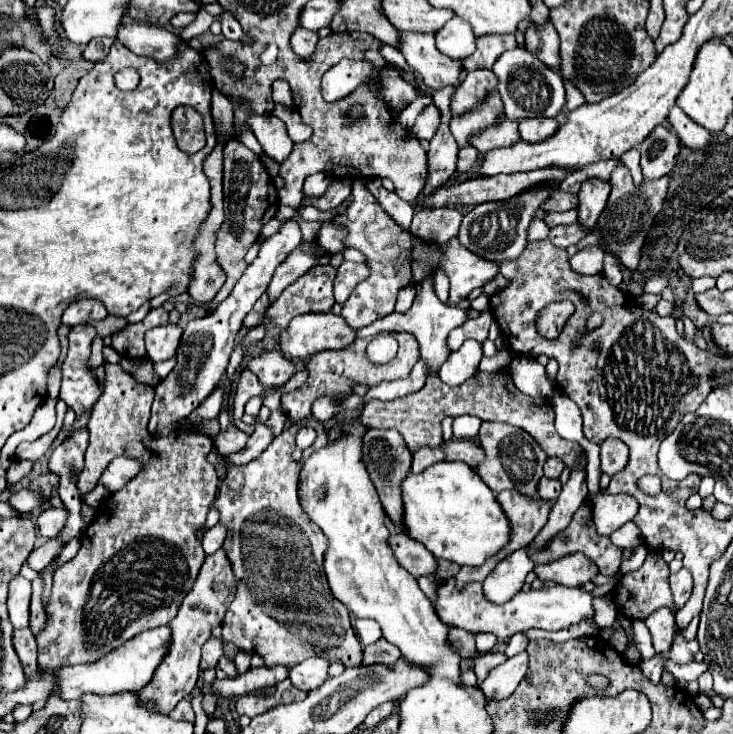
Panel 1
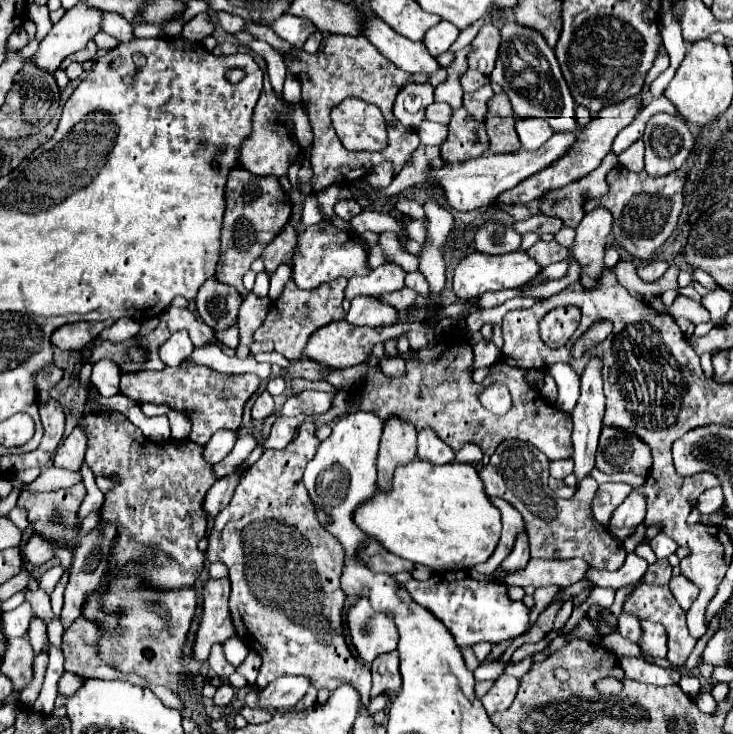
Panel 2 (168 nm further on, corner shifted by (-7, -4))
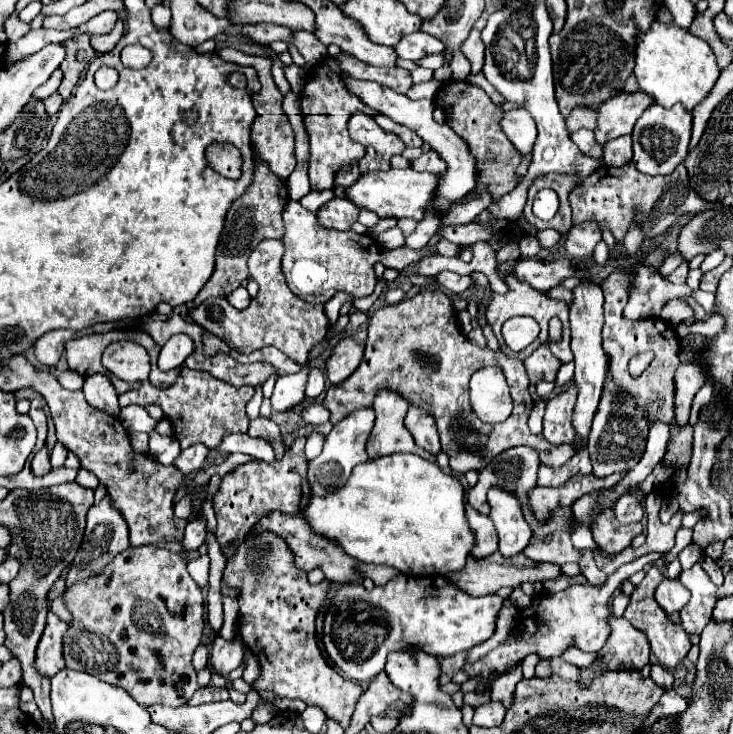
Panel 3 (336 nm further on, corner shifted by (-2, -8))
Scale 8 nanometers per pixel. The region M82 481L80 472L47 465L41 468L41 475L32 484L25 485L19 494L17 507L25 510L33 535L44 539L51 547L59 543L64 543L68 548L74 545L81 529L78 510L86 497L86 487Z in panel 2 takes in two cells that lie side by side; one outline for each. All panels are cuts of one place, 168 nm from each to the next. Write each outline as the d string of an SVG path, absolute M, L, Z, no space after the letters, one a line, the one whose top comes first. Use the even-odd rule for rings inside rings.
M47 465L41 468L41 475L32 484L25 485L23 490L50 492L58 488L71 487L82 481L80 472Z
M83 482L71 487L51 490L50 492L23 490L19 494L17 507L25 510L27 519L32 525L33 535L44 539L51 547L64 543L66 547L70 548L74 545L76 537L79 536L81 524L78 521L78 510L85 497L86 487Z

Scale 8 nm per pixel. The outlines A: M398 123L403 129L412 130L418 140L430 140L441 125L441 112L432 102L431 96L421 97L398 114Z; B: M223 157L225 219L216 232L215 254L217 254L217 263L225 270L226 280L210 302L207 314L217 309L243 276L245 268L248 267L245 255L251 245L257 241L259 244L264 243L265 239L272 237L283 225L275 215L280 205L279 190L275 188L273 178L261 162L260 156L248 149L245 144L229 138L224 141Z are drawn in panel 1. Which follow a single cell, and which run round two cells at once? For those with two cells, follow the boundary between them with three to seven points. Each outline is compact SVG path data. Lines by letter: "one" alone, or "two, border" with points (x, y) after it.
A: two, border (431, 102), (416, 117), (412, 129)
B: two, border (275, 217), (273, 216), (260, 229), (257, 240)

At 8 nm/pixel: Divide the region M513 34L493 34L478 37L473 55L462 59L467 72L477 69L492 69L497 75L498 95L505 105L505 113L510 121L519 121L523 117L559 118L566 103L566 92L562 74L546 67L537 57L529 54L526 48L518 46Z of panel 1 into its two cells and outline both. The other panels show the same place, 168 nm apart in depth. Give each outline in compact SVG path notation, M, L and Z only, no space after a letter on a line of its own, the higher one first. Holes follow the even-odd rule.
M493 34L478 37L473 55L462 59L464 68L467 72L481 68L492 69L501 54L518 47L515 39L513 34Z
M518 46L505 51L494 63L492 70L499 79L497 93L505 105L507 119L519 121L523 117L560 117L560 112L566 103L562 74L546 67L537 57L529 54L526 48Z

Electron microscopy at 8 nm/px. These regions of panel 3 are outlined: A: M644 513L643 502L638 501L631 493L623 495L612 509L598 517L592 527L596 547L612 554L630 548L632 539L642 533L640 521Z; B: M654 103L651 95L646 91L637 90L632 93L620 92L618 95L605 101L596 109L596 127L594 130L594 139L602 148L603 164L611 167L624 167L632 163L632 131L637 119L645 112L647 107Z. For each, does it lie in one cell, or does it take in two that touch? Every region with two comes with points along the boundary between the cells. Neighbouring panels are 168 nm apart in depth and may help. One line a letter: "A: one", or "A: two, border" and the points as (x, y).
A: two, border (612, 509), (615, 517), (622, 524), (639, 522)
B: two, border (631, 136), (626, 134), (616, 136), (608, 140), (603, 147)

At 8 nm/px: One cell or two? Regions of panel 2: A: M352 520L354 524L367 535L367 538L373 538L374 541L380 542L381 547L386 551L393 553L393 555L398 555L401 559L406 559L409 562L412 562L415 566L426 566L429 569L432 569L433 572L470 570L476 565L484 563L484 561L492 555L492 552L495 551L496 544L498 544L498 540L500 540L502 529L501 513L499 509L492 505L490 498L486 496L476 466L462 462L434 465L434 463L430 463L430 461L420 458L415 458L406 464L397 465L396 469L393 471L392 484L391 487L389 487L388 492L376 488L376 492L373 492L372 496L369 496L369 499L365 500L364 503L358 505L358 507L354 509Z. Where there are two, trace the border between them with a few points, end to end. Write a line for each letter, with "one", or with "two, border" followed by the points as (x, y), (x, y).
A: one

